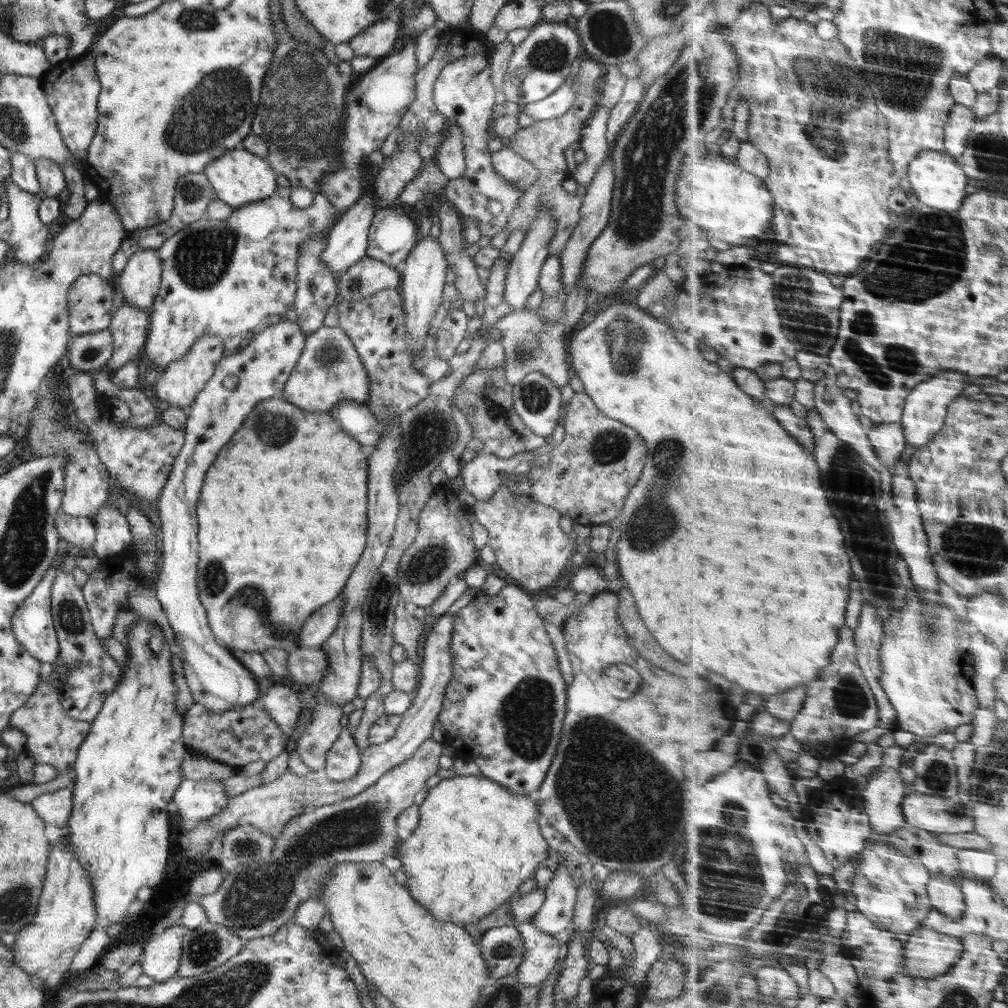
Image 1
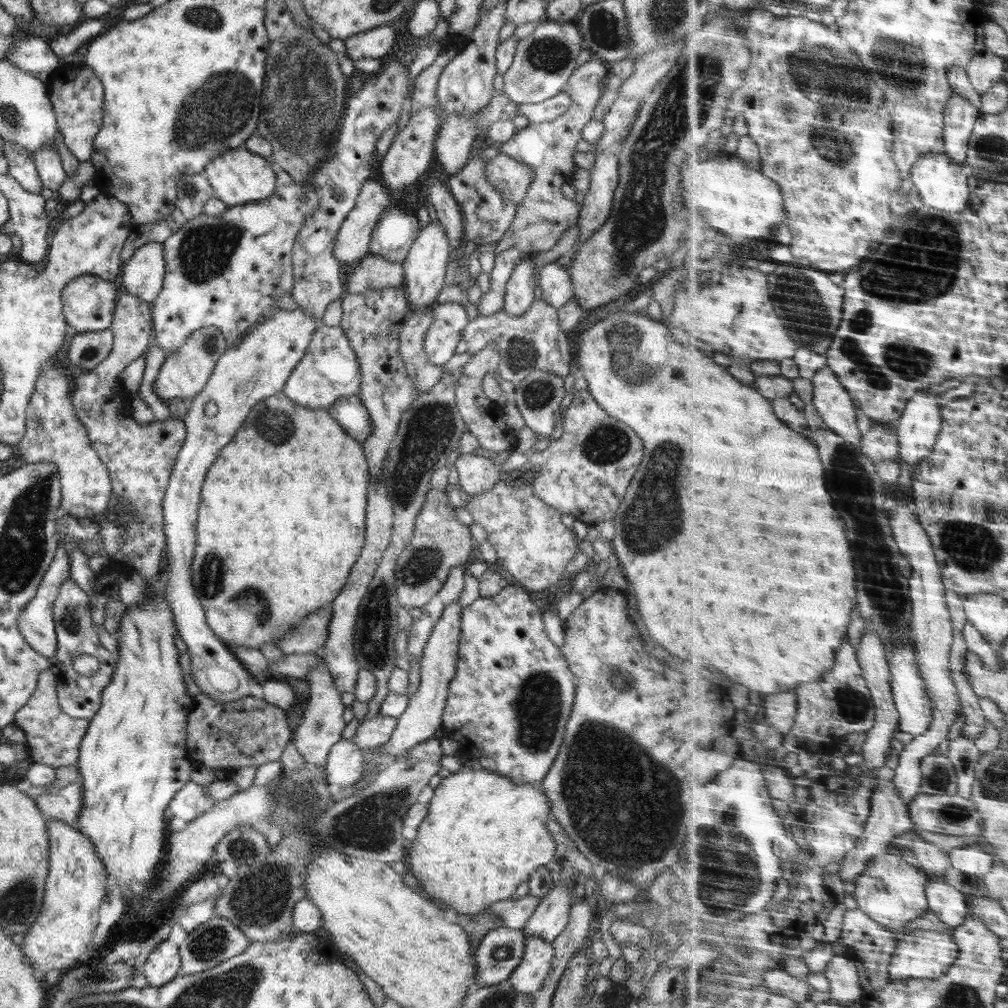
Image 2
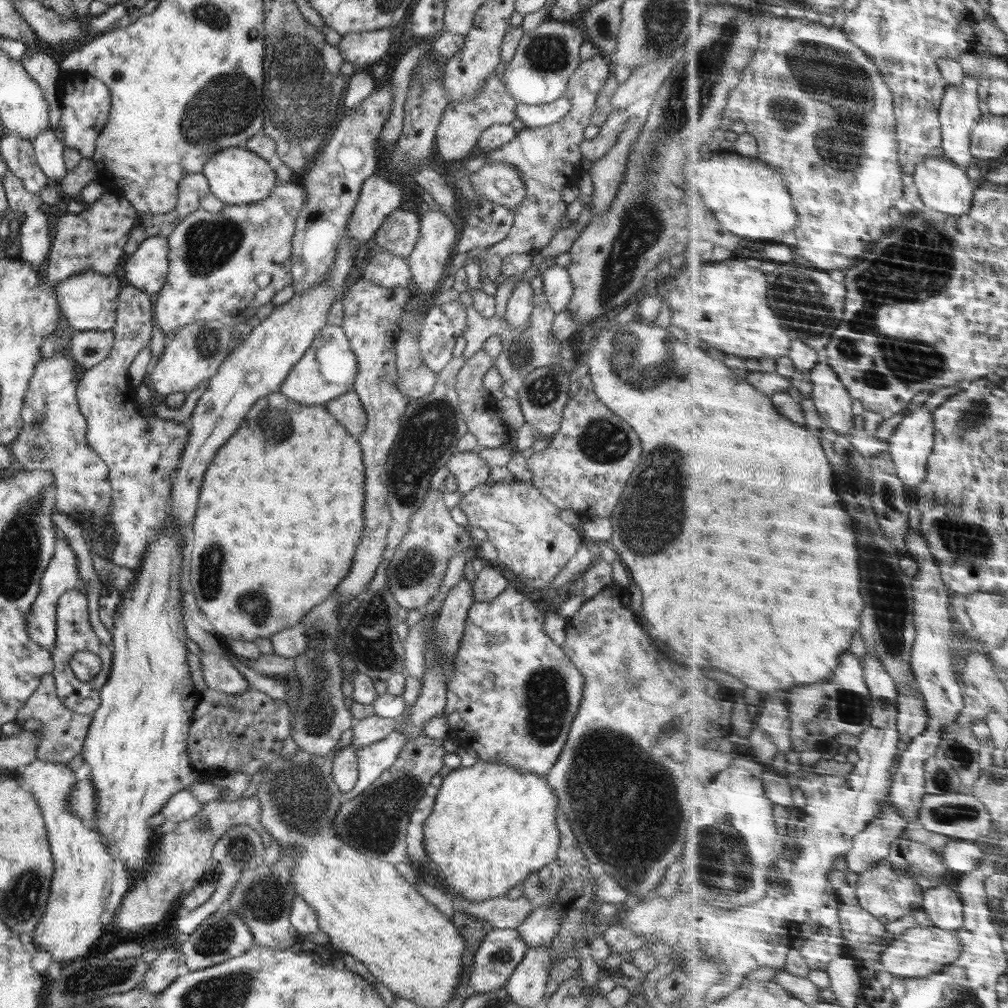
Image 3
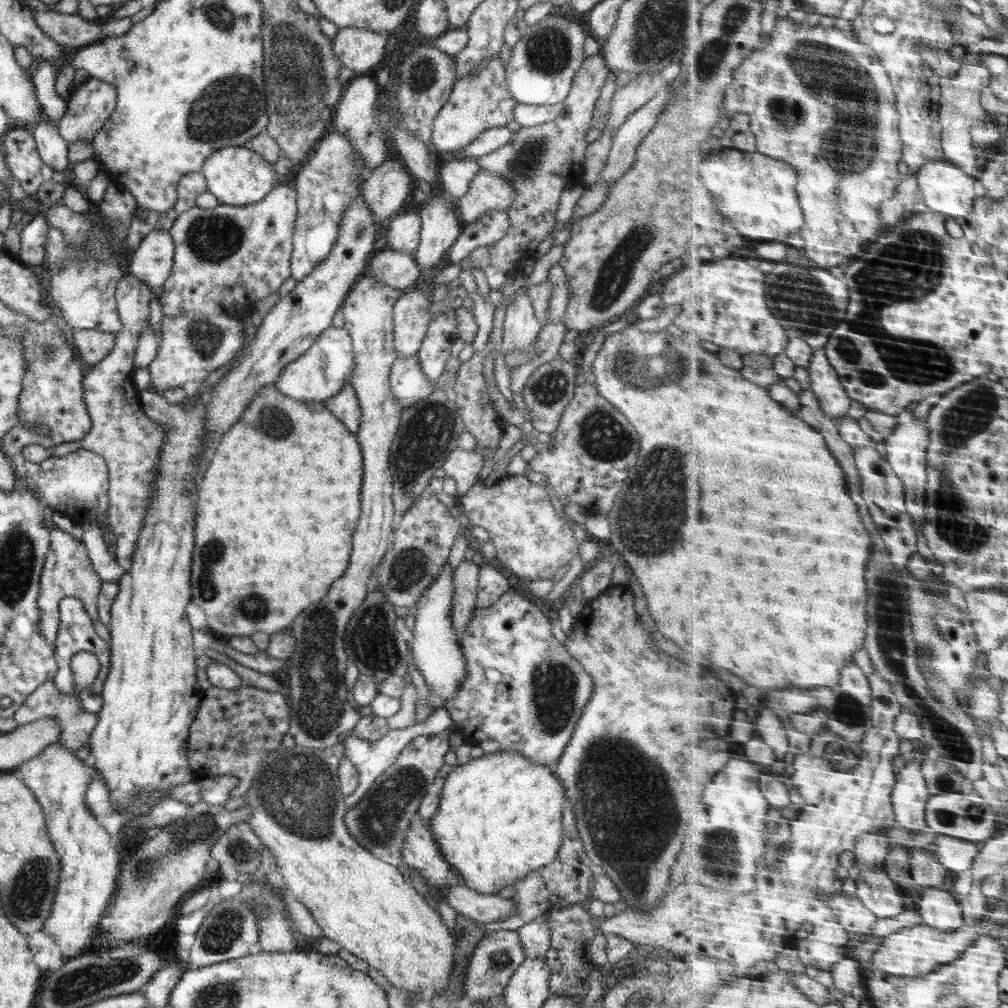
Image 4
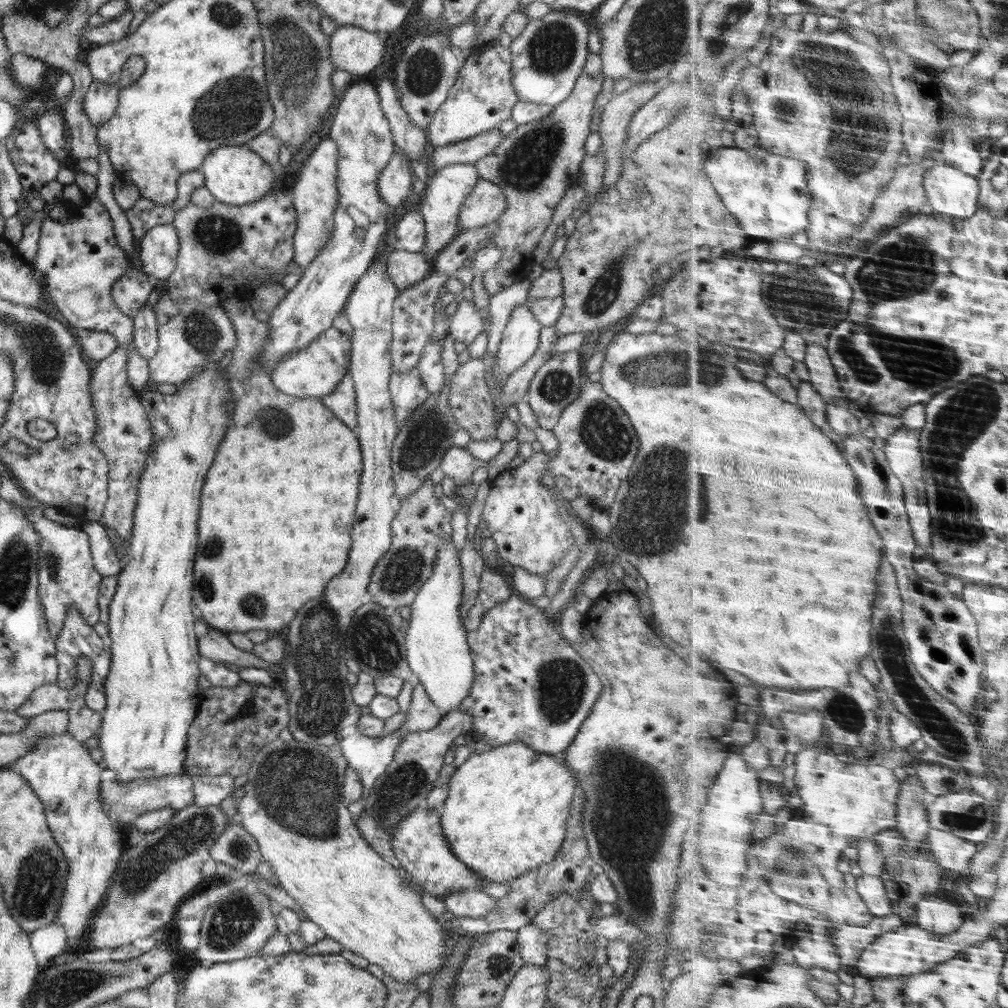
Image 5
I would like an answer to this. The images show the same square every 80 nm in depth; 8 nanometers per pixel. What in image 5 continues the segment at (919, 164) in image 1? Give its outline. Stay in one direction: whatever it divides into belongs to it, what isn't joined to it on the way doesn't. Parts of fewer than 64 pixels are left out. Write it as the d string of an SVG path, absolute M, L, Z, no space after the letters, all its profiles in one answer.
M944 159L928 170L925 182L929 204L935 212L963 219L973 217L982 207L980 179L948 165Z

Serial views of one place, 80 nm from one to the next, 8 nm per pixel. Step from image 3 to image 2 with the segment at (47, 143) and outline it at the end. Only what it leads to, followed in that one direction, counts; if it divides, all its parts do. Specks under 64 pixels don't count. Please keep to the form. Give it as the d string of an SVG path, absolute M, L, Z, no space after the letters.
M45 144L43 148L34 153L33 158L40 181L56 196L60 185L67 178L56 145Z

